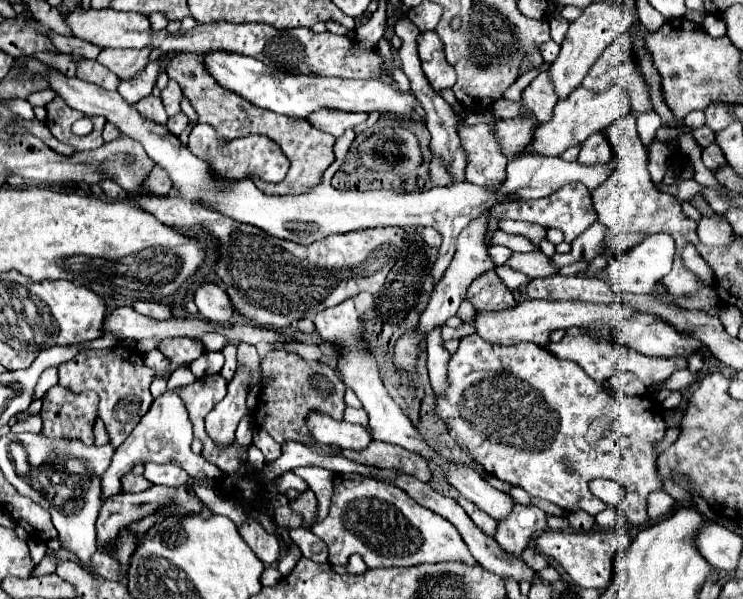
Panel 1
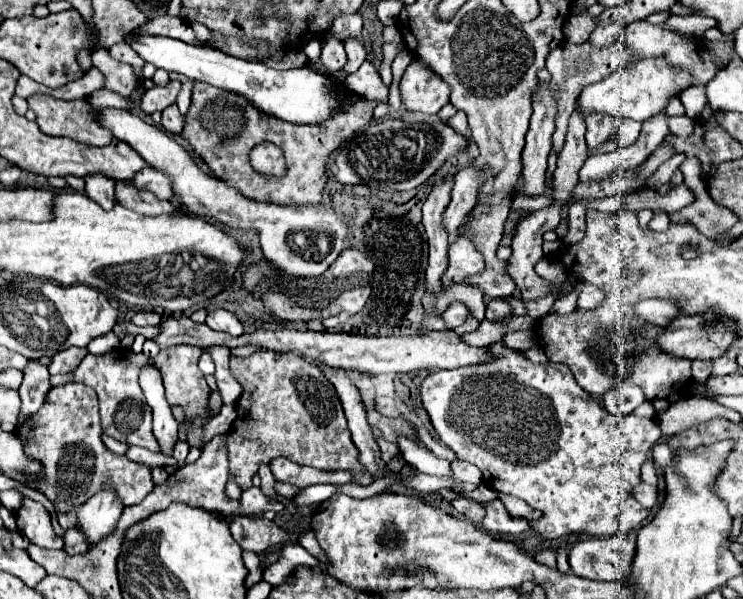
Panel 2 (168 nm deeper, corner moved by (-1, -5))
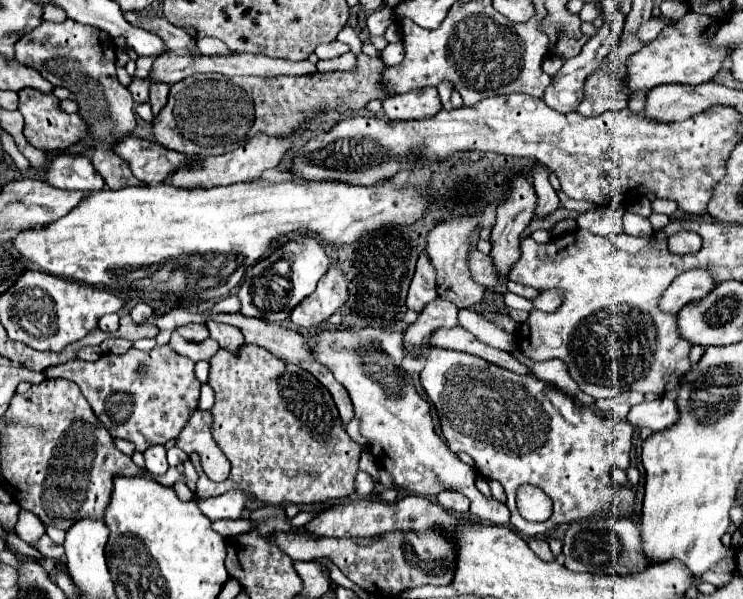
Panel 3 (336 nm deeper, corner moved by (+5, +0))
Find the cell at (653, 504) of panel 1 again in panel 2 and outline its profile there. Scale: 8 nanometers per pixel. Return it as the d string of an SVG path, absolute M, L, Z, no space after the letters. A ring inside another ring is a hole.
M640 482L640 484L636 484L634 488L632 488L632 496L644 506L644 508L652 508L654 504L656 504L656 486L650 486L650 484L644 484L644 482Z

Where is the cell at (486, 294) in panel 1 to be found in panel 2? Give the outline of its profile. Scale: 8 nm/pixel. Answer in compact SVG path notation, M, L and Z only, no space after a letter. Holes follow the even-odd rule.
M452 302L452 304L448 306L448 310L442 314L444 324L446 324L446 330L454 330L456 326L460 326L460 324L466 320L468 314L470 314L470 312L466 312L466 306L464 306L464 304Z

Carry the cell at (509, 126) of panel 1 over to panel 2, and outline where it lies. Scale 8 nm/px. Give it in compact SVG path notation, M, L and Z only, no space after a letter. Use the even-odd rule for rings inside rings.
M474 160L470 162L468 168L464 168L456 174L452 194L450 194L452 200L450 200L450 206L446 208L446 214L444 214L446 230L452 236L456 234L464 216L472 210L472 206L476 202L476 190L480 186L480 180L482 180L482 172L474 170Z

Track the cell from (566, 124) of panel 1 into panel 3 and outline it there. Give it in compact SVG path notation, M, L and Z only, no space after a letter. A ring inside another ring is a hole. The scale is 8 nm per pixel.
M686 13L680 21L670 27L664 27L662 33L634 53L626 65L626 97L632 95L648 95L656 85L666 83L682 83L682 85L698 85L714 79L726 59L726 49L708 47L708 17L698 13Z

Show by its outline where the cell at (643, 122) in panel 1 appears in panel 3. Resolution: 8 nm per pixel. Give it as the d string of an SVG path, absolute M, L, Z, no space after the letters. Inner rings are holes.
M626 213L624 215L624 233L634 235L634 237L650 237L652 235L652 225L646 217L640 217L636 213Z

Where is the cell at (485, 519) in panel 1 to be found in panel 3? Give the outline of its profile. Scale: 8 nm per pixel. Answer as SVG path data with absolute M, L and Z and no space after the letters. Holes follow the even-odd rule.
M442 491L442 493L436 495L436 501L438 501L438 505L442 505L444 509L454 511L454 513L460 513L460 515L468 513L468 509L470 509L468 497L464 497L464 495L458 493L458 491Z

